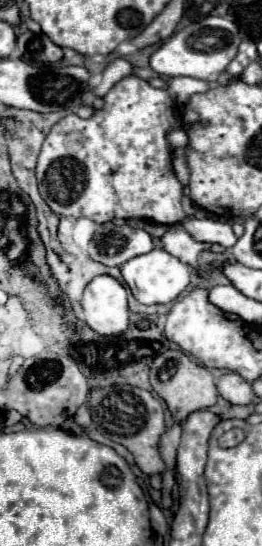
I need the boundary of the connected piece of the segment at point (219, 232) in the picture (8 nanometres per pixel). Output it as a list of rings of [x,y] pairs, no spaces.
[[[191,218],[184,222],[184,229],[198,242],[219,243],[224,247],[232,247],[236,243],[236,239],[232,239],[232,227],[222,221]]]

